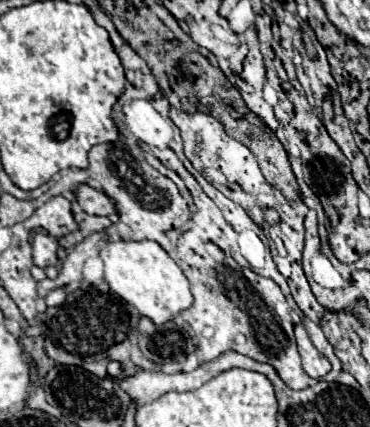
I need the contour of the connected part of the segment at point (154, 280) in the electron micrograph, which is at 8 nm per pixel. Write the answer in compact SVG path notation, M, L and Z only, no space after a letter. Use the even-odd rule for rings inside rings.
M108 242L102 248L100 258L104 260L104 278L110 284L112 292L132 304L142 316L150 318L154 324L174 320L180 312L194 304L188 278L156 242Z

